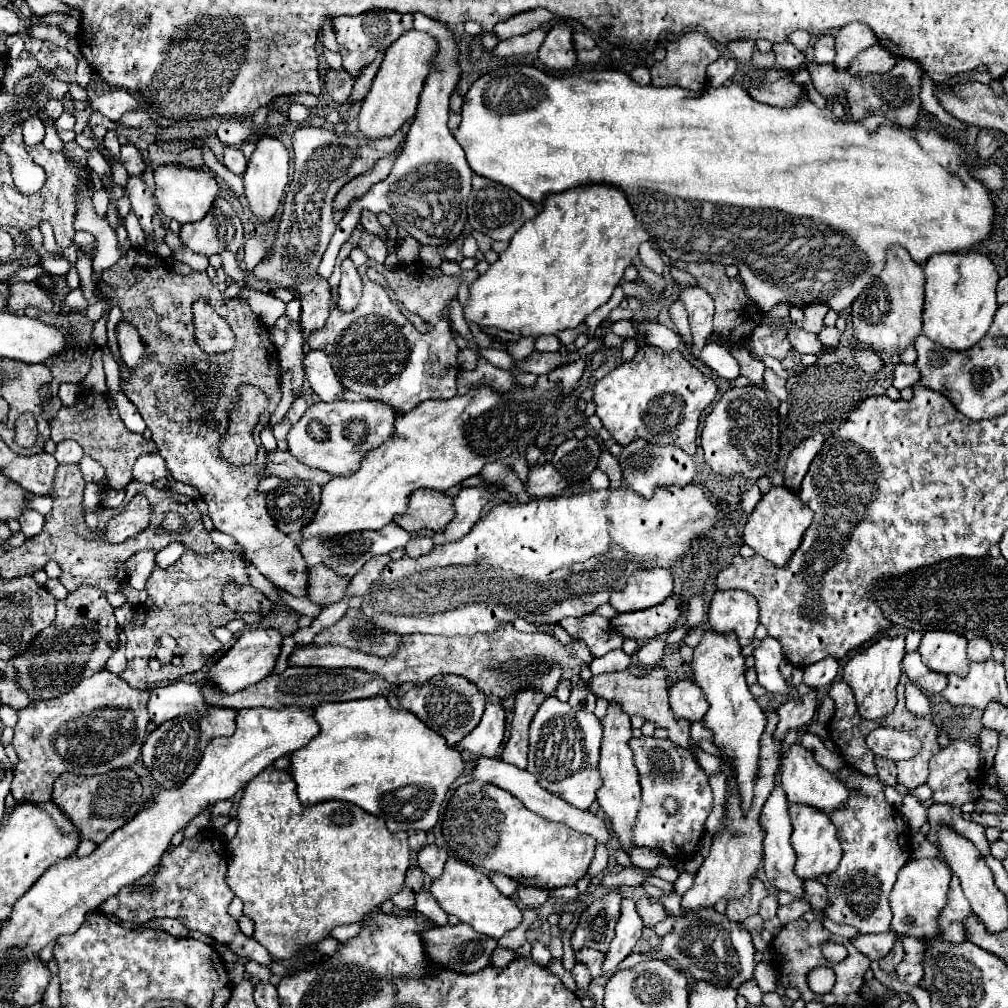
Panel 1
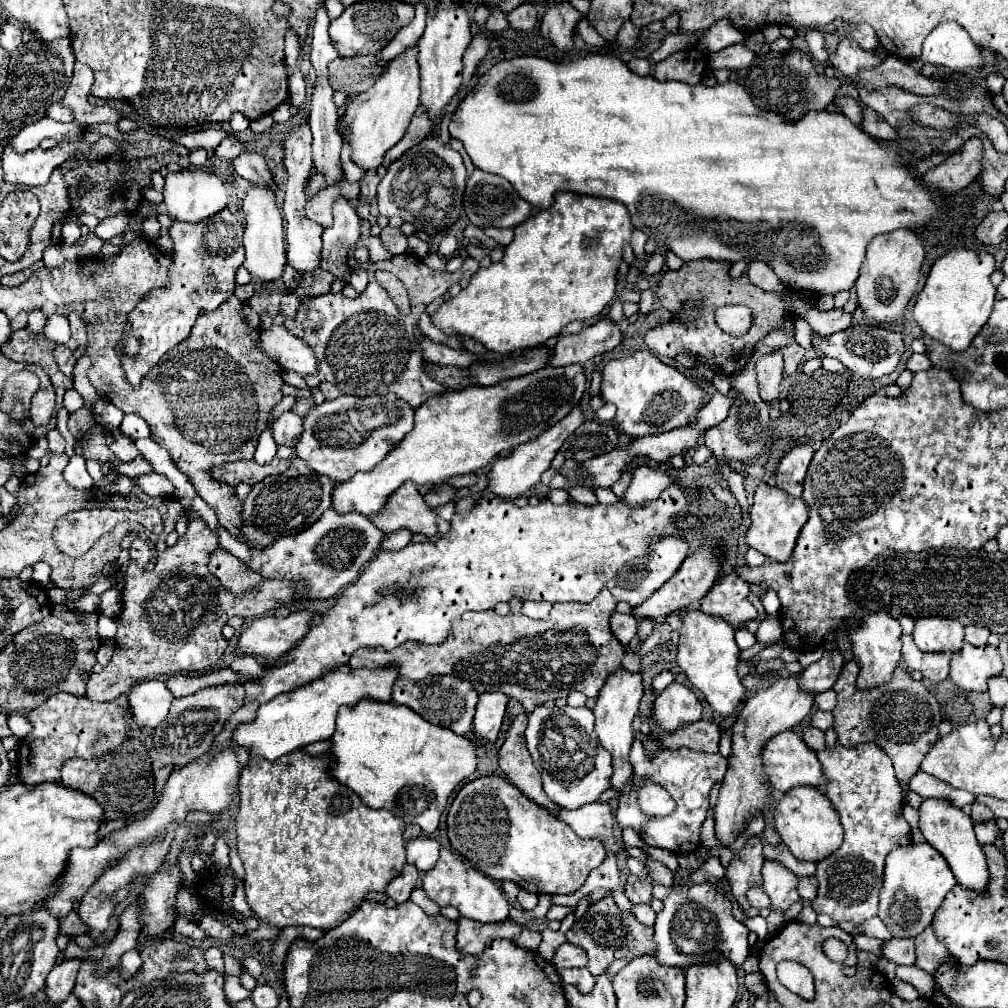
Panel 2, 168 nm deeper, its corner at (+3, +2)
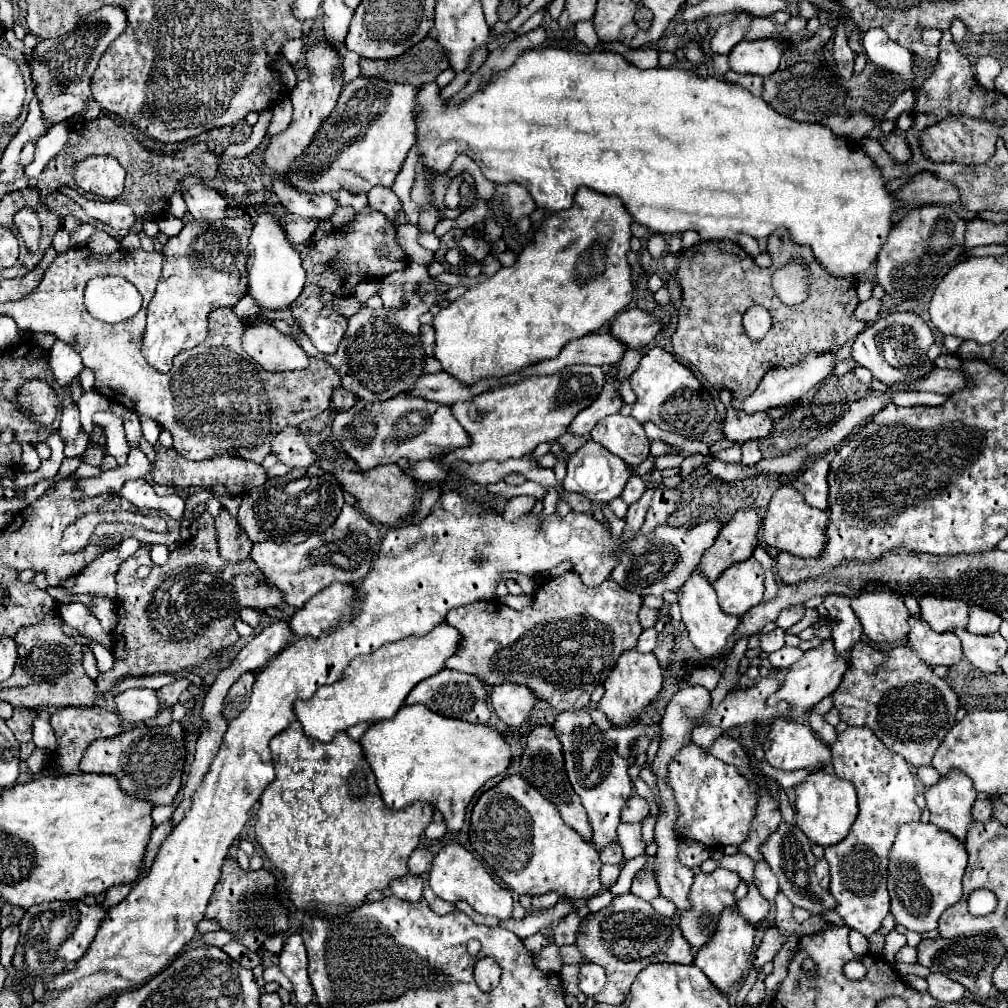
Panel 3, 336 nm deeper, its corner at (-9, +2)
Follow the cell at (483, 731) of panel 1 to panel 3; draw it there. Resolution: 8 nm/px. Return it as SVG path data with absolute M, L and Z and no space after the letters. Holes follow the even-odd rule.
M518 683L494 685L490 699L498 717L512 727L522 725L530 715L530 711L540 703L536 693L532 693L526 685Z

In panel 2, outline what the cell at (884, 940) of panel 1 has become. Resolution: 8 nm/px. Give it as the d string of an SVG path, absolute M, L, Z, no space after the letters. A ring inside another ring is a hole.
M886 939L882 941L882 955L896 965L914 965L914 941L912 939Z

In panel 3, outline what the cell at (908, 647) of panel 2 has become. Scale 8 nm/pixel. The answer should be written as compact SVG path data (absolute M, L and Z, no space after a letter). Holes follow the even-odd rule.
M910 619L910 633L906 643L920 655L928 665L954 667L962 659L960 639L954 633L936 633L926 621Z

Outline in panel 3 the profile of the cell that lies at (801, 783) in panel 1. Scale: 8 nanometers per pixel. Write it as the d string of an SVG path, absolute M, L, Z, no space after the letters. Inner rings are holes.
M776 719L770 725L770 733L766 743L762 745L764 749L764 757L766 761L776 767L776 769L784 769L784 771L796 771L796 769L824 769L826 765L830 765L832 761L832 753L830 747L824 745L808 725L798 723L798 721L788 721L788 719Z

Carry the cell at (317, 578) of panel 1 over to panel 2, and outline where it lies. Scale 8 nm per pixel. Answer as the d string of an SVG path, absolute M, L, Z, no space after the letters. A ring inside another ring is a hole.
M202 519L190 521L186 535L178 539L176 545L158 551L152 571L146 569L152 561L150 547L140 539L130 545L130 565L124 573L126 587L122 591L116 651L112 661L88 679L86 695L90 699L114 701L144 679L178 671L210 669L224 653L226 639L220 639L220 629L230 617L242 615L244 619L250 619L282 605L296 607L298 603L312 601L306 595L308 585L294 579L264 581L244 597L234 597L208 571L210 557L217 547L217 534Z

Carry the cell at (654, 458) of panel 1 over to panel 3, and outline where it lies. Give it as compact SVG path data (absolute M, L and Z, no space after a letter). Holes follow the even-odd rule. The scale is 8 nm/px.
M646 489L646 493L640 497L640 501L636 501L628 507L628 515L624 519L626 525L624 525L624 531L620 535L624 541L634 539L636 533L640 531L640 527L644 523L644 517L646 517L646 511L648 511L650 501L652 501L652 493L654 493L654 489Z

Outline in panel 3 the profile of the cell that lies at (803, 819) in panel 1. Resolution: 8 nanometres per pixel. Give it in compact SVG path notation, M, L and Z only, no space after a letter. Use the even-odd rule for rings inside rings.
M810 773L806 781L796 787L796 825L810 837L812 843L828 847L840 843L858 815L856 789L836 773Z

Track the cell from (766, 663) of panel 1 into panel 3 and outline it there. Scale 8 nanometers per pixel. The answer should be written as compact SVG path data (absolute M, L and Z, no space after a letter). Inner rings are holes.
M792 605L784 611L780 611L780 617L778 617L778 627L782 629L790 629L794 623L798 623L800 619L804 617L804 605Z

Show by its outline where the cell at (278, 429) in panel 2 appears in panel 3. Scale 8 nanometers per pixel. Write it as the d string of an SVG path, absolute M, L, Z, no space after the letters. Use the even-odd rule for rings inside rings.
M282 429L272 441L272 453L290 469L306 469L316 461L316 455L308 447L300 429Z

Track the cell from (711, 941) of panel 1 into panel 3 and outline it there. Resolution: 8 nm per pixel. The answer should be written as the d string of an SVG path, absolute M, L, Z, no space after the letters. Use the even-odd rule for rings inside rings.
M716 869L712 873L698 873L694 877L694 885L690 889L690 897L692 897L692 909L690 913L682 911L682 917L678 921L680 931L684 933L686 941L690 945L694 945L694 949L700 949L716 931L716 917L720 915L720 911L728 905L736 905L734 901L734 889L738 887L740 877L734 871L726 871L726 869Z

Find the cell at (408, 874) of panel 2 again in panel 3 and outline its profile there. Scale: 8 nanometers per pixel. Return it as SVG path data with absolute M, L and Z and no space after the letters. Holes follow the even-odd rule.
M412 873L390 881L392 895L396 895L398 899L404 899L404 901L420 901L422 887L424 887L424 879L420 875L412 875Z

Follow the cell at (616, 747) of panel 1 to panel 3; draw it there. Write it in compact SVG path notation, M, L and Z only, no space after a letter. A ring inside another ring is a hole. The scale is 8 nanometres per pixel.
M636 649L624 651L612 669L608 681L604 683L604 697L598 703L598 709L608 715L614 727L632 727L636 725L636 715L660 693L662 689L662 669L654 653L638 653Z

